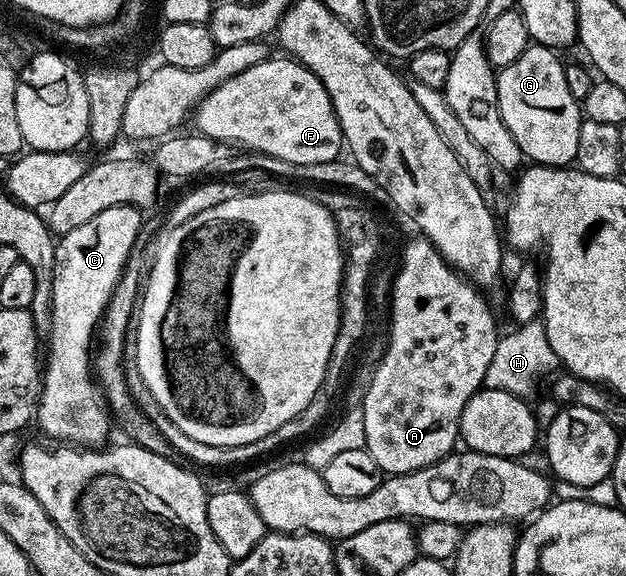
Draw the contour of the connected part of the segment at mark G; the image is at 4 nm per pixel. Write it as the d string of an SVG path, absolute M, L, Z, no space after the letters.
M531 45L521 54L519 61L511 61L511 65L497 71L497 96L503 125L511 129L511 137L515 137L526 160L546 167L563 167L576 160L579 129L583 118L582 104L575 97L571 97L571 89L567 89L565 63L557 55L560 54L552 47Z

